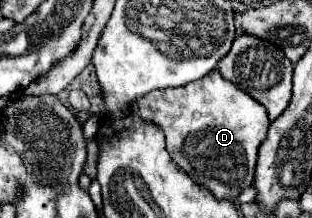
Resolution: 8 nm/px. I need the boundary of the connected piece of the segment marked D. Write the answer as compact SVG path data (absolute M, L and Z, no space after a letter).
M216 69L208 73L208 77L184 87L150 91L132 101L132 111L164 131L172 161L188 173L194 183L212 191L216 199L236 201L238 195L252 185L256 153L268 135L270 119L258 101L252 101L248 93L236 89L236 85L226 81Z

